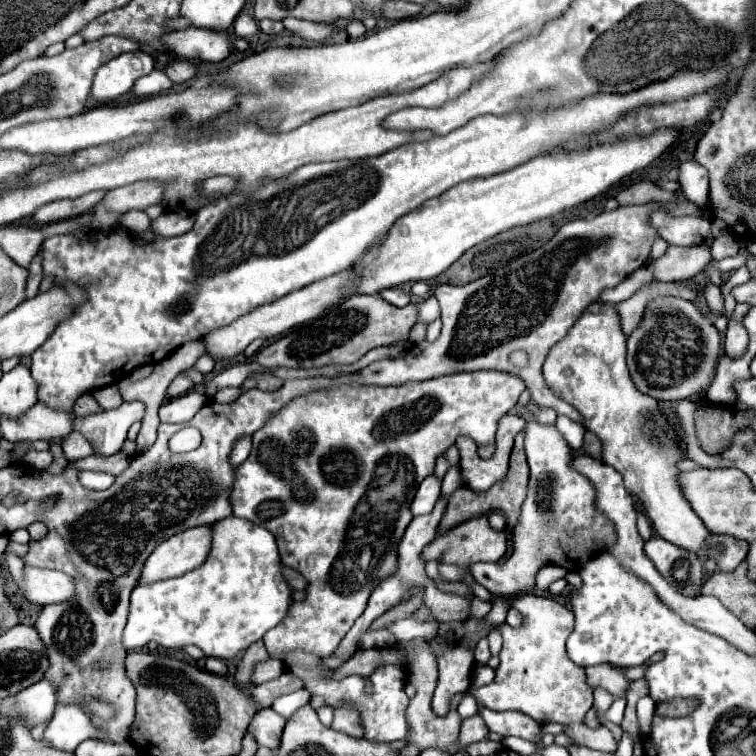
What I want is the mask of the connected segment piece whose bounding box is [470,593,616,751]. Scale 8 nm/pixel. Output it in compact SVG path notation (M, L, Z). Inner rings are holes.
M538 593L518 595L512 599L512 607L524 615L524 623L518 629L506 623L494 627L500 629L504 639L496 677L490 685L470 689L470 695L482 707L492 711L520 711L544 725L564 723L566 735L572 737L578 745L608 751L608 743L616 743L610 729L604 725L596 729L584 725L584 715L594 703L592 687L586 683L584 667L576 665L566 653L566 639L574 631L574 613L552 597Z

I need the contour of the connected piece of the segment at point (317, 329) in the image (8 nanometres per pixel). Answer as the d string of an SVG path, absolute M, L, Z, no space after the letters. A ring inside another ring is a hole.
M352 295L318 319L292 329L288 335L270 343L268 347L262 347L256 353L256 363L266 369L310 369L332 363L350 365L374 347L390 345L398 339L408 339L408 333L416 323L416 315L416 303L410 303L406 307L394 307L380 299L380 295Z

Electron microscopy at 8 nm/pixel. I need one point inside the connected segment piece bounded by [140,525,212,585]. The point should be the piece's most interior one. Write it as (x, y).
(185, 551)

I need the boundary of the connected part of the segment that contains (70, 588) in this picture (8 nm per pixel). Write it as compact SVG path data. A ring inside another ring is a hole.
M24 565L24 577L20 589L30 603L50 605L70 599L74 595L74 581L62 571Z

